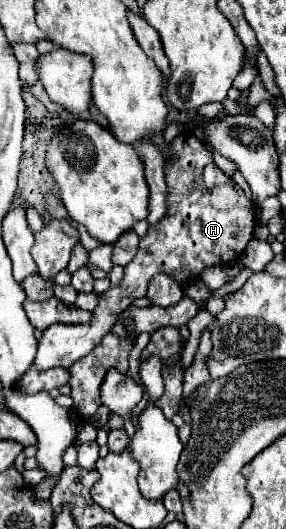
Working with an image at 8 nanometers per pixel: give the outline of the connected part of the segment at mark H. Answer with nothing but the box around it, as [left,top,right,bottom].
[34,135,256,369]

